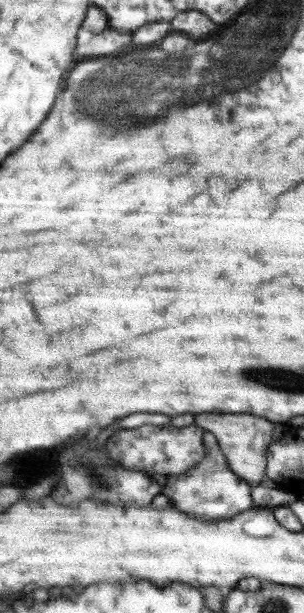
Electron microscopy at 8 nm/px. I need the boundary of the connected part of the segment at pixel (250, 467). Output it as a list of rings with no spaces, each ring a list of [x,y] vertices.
[[[195,415],[195,421],[199,427],[207,429],[206,432],[213,433],[217,438],[219,449],[222,449],[230,468],[250,485],[259,485],[265,477],[266,469],[269,467],[269,451],[273,444],[273,429],[275,425],[269,423],[263,417],[253,415]]]

